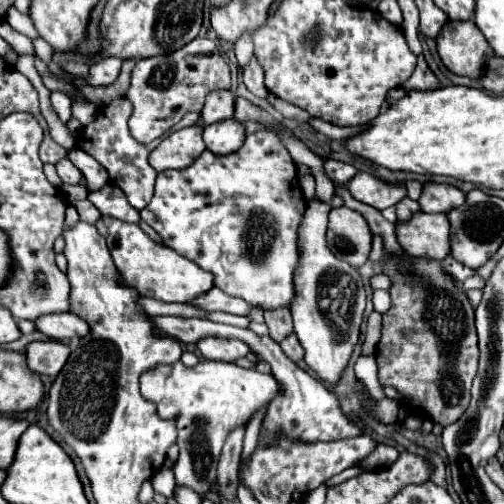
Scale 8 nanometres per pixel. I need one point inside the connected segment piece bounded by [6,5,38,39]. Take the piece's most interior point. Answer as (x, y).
(22, 23)

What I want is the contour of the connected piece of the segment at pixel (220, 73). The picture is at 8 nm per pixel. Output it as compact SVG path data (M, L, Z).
M196 37L172 55L140 59L132 71L130 89L126 93L134 105L128 121L132 137L140 143L158 139L170 131L186 113L202 111L206 95L218 89L230 89L230 67L218 53L216 43L210 39Z

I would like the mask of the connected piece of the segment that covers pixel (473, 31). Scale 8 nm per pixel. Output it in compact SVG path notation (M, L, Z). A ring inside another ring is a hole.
M448 21L442 27L440 35L436 37L436 43L438 43L438 55L440 55L442 63L448 67L448 71L452 71L456 75L470 77L470 79L480 79L486 61L494 55L492 51L488 55L490 45L488 45L488 41L484 39L484 35L480 33L480 29L476 27L474 21Z

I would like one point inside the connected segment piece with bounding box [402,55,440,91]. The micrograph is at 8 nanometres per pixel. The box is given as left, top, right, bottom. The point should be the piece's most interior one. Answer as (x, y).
(423, 79)

